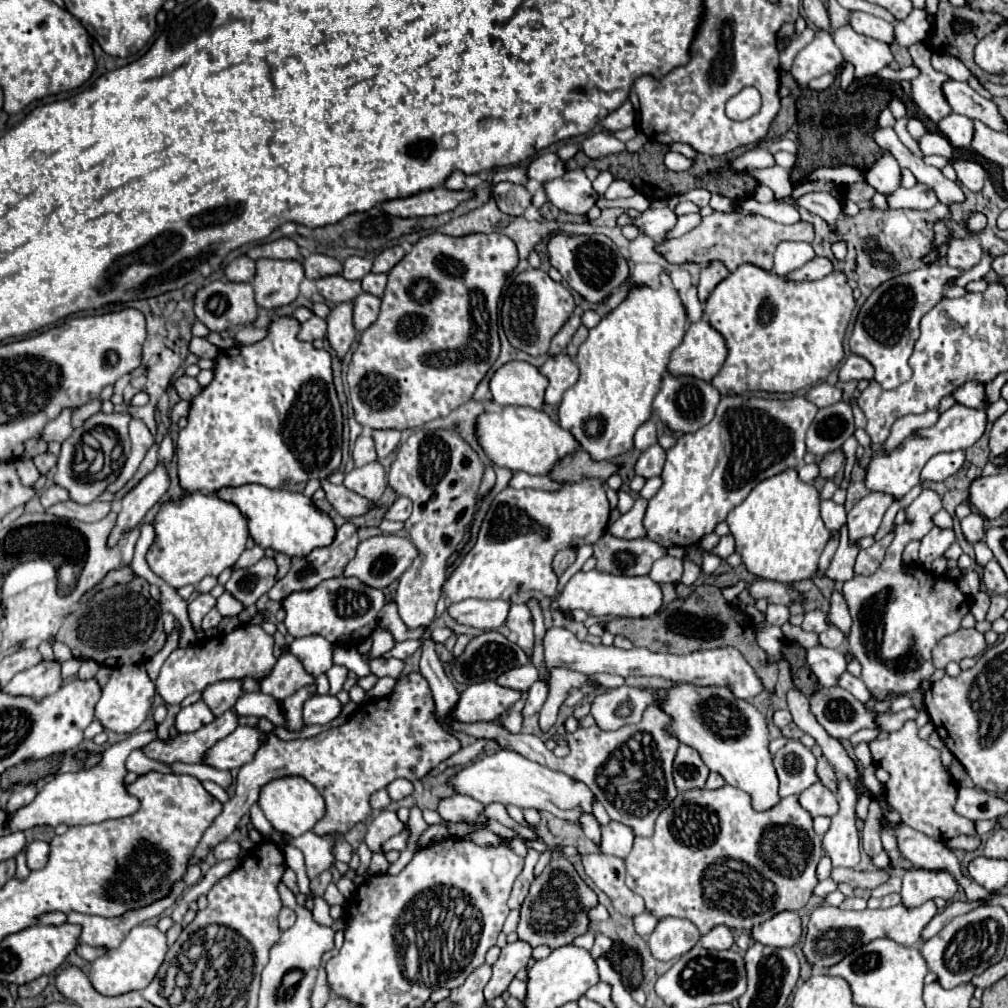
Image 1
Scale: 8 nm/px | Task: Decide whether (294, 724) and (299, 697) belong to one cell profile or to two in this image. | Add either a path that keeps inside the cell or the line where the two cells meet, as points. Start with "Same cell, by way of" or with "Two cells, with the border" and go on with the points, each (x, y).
Same cell, by way of (292, 711)

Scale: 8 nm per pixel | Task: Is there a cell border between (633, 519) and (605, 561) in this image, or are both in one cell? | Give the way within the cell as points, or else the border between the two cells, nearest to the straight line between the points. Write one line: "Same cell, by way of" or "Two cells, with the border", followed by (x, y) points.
Two cells, with the border (607, 532), (614, 535), (614, 537), (619, 537), (620, 539), (627, 540), (641, 539), (642, 537), (646, 536)

